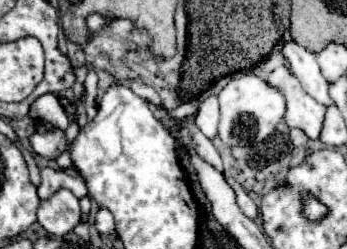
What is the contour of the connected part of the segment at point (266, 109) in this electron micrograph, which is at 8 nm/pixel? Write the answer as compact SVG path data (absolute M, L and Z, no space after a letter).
M257 72L235 74L233 80L219 92L219 104L221 104L219 136L229 146L249 146L265 140L275 132L287 108L283 92L279 92L279 88L271 88L271 84L267 84L267 80Z

